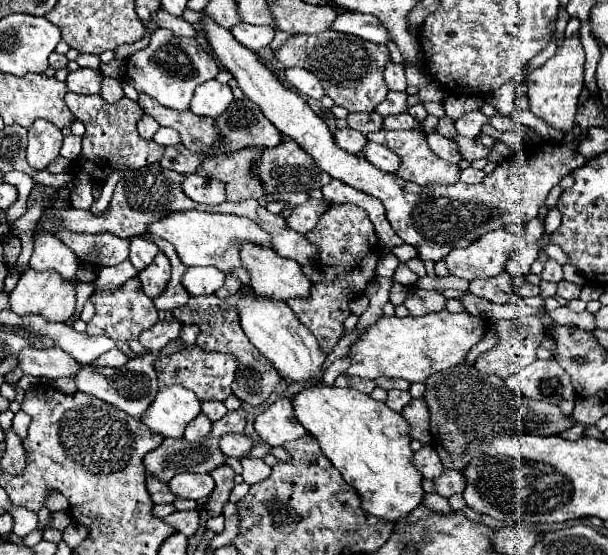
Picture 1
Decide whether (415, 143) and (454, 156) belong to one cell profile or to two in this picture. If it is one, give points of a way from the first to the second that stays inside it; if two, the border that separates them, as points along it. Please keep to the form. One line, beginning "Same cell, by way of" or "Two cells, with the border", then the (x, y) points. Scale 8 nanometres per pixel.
Two cells, with the border (426, 135), (426, 141), (429, 145), (429, 148), (437, 156), (439, 156), (439, 158), (442, 158), (443, 160), (450, 162), (451, 164), (457, 165)

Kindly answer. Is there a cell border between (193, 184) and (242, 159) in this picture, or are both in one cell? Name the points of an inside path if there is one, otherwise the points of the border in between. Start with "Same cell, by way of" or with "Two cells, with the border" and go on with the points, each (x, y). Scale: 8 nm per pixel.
Two cells, with the border (197, 171), (201, 176), (209, 177), (210, 179), (221, 180), (221, 182), (224, 182), (224, 187), (226, 187), (226, 200)

